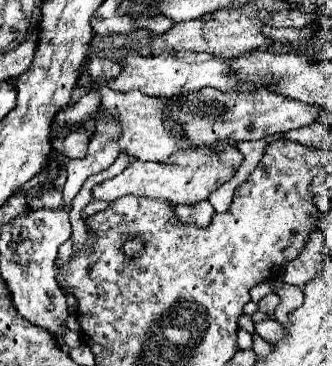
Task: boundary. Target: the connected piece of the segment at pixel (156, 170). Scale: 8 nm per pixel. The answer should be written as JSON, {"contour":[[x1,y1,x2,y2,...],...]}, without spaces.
{"contour":[[199,147,199,149,189,149,189,151,179,151,171,161,159,165,159,163,143,163,143,161,133,161,129,163,119,175,105,179,103,183,97,183,93,187,93,199,101,201,115,201,123,195,135,195,135,197,153,197,153,199,167,199,175,205,179,203,197,203,207,199,219,185,227,183,239,169,243,161,243,155,239,153,237,147,219,149,219,153,211,153,209,147]]}

